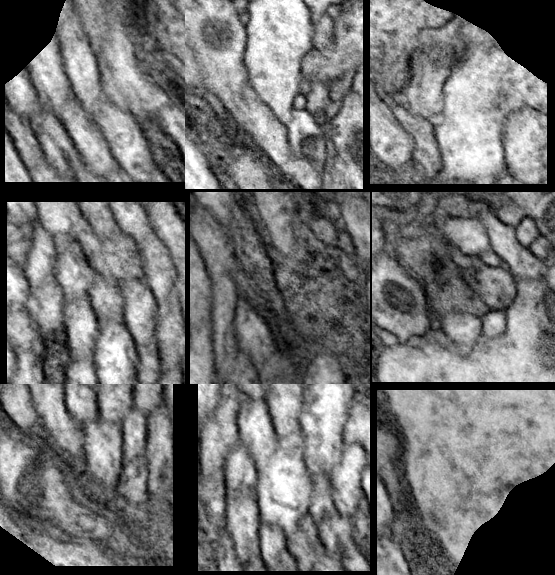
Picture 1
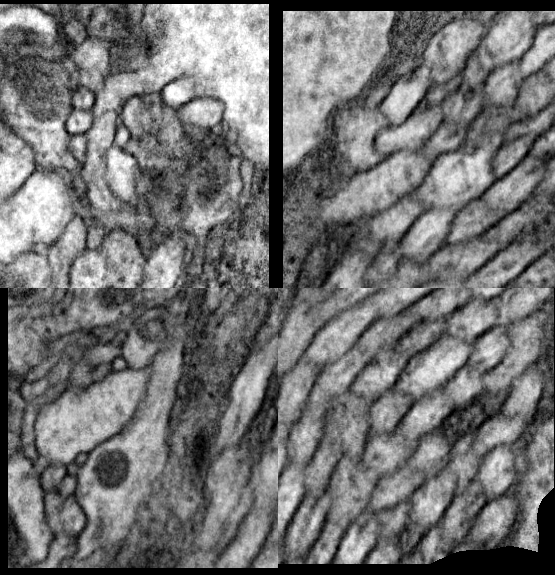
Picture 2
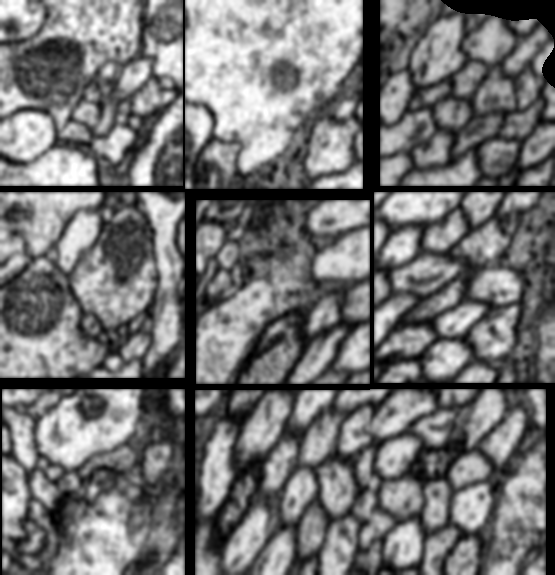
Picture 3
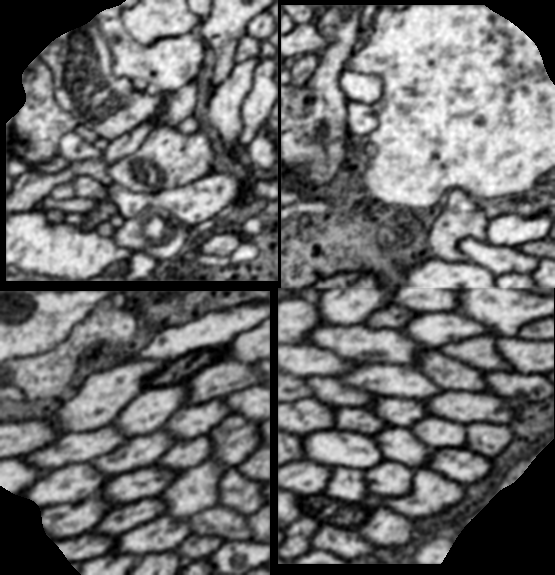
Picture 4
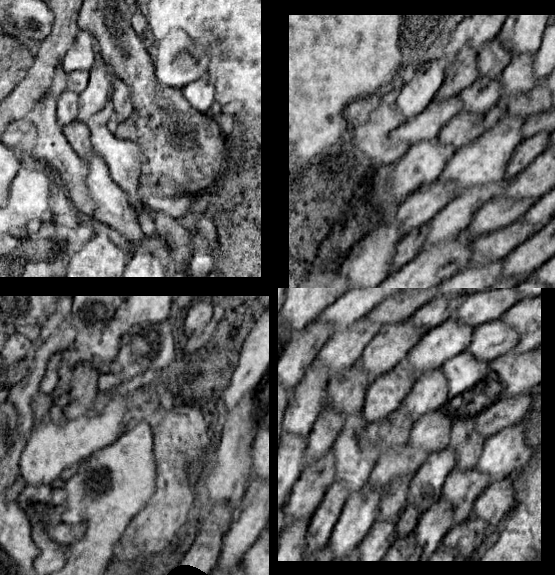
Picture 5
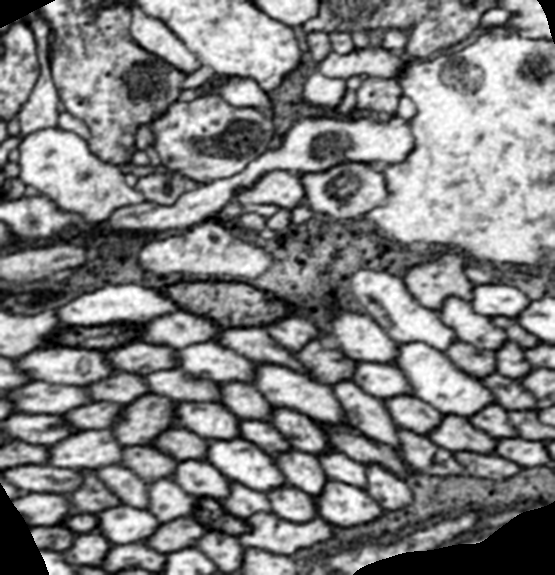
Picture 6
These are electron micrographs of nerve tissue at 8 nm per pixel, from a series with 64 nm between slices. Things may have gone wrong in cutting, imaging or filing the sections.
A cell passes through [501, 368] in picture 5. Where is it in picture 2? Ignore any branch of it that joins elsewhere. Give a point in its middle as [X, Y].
[524, 397]

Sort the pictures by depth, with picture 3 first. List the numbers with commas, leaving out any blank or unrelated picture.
3, 6, 1, 2, 4, 5

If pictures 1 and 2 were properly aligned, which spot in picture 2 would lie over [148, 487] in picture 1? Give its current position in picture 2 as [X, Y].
[521, 271]

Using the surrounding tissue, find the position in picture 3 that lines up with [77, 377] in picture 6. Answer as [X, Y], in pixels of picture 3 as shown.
[275, 513]

